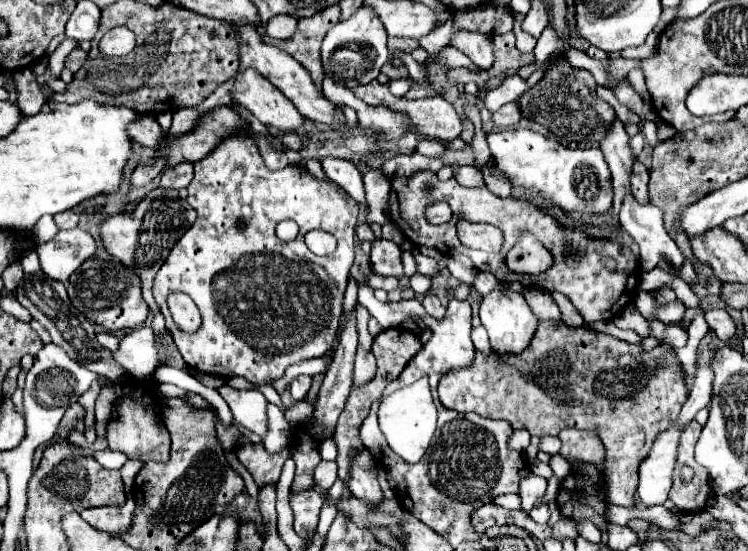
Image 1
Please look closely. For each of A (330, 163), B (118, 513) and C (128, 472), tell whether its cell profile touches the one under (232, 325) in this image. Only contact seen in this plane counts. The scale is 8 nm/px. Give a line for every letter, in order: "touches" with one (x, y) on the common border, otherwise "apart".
A: touches (337, 183)
B: apart
C: apart

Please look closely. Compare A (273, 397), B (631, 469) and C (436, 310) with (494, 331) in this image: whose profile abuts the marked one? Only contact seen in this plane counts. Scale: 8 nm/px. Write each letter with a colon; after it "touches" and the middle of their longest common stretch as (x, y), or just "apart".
A: apart
B: touches (525, 348)
C: apart

